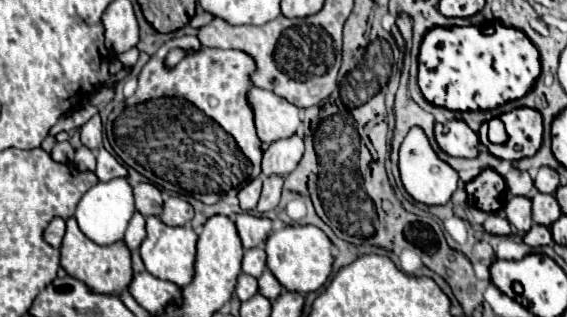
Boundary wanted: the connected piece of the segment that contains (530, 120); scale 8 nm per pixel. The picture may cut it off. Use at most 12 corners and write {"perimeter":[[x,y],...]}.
{"perimeter":[[533,108],[499,116],[505,144],[491,144],[479,138],[503,160],[533,156],[541,146],[543,118]]}

